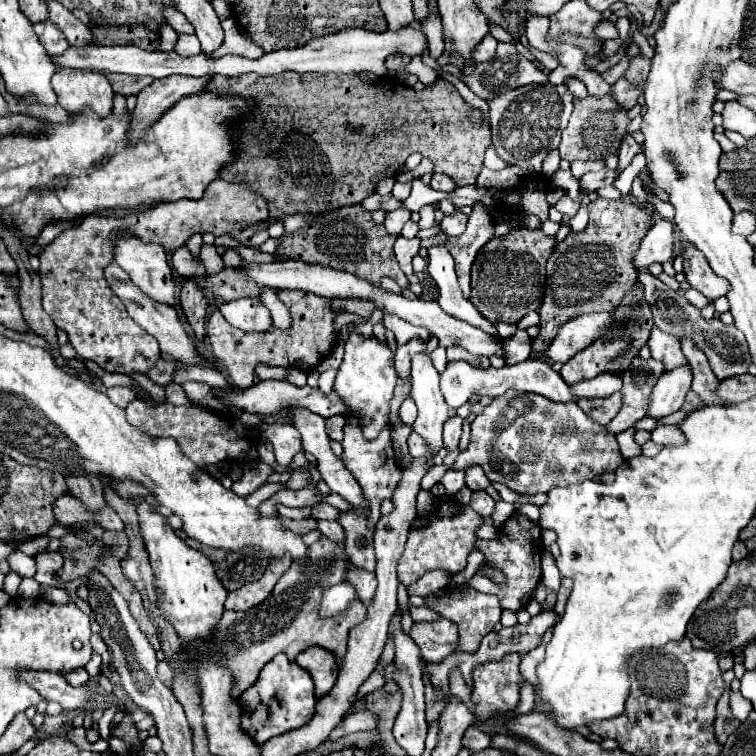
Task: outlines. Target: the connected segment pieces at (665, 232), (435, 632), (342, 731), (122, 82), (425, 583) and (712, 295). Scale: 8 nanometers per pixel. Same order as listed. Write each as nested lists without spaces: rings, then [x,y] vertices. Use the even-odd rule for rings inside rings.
[[[656,219],[656,223],[650,227],[650,231],[646,233],[636,251],[634,267],[646,269],[652,263],[664,263],[672,259],[672,249],[674,249],[674,223],[668,219]]]
[[[450,619],[414,623],[410,637],[420,647],[420,653],[428,663],[444,661],[458,649],[458,625],[454,625]]]
[[[356,711],[356,713],[348,713],[344,717],[344,721],[332,729],[330,739],[340,739],[344,735],[356,733],[356,731],[368,731],[376,727],[376,715],[372,715],[370,711]]]
[[[108,75],[118,95],[138,95],[146,85],[150,85],[152,77],[132,77],[132,75]]]
[[[440,569],[430,571],[430,573],[426,573],[418,583],[414,583],[414,585],[408,587],[408,595],[426,597],[426,595],[430,595],[430,593],[442,589],[442,587],[448,583],[448,577],[450,577],[450,573],[446,573],[446,571],[440,571]]]
[[[688,243],[684,247],[682,259],[684,259],[684,275],[686,275],[688,283],[692,285],[692,289],[700,291],[702,295],[706,295],[712,301],[718,299],[718,297],[722,297],[726,293],[726,289],[730,289],[728,281],[722,279],[722,277],[718,277],[710,269],[706,257],[698,249],[694,249],[694,245]]]

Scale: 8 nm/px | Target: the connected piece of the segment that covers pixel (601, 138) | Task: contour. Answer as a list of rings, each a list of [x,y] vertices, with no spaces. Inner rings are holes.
[[[610,93],[606,97],[574,99],[574,111],[568,127],[562,131],[562,141],[558,147],[560,157],[566,161],[574,161],[576,153],[580,153],[578,157],[582,157],[582,153],[598,153],[598,157],[616,155],[624,135],[628,135],[628,125],[630,125],[628,111],[622,109]]]

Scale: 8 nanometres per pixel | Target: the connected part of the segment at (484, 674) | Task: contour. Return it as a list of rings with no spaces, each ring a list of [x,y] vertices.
[[[508,653],[502,659],[478,665],[472,671],[472,699],[478,719],[488,719],[496,711],[510,711],[518,703],[518,689],[524,683],[518,671],[520,653]]]

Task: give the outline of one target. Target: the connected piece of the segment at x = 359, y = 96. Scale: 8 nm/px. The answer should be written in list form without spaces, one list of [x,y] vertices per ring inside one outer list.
[[[246,73],[238,77],[214,75],[204,91],[216,95],[238,95],[250,103],[248,113],[238,115],[230,125],[234,161],[220,169],[222,179],[244,181],[254,191],[266,197],[272,205],[272,217],[292,215],[292,213],[324,213],[330,209],[340,209],[346,205],[358,205],[364,197],[374,193],[374,187],[384,177],[394,177],[402,167],[408,155],[422,153],[434,161],[434,173],[450,175],[458,187],[474,185],[482,169],[486,145],[490,145],[490,127],[484,121],[480,127],[472,125],[468,119],[470,107],[460,97],[458,89],[438,77],[432,85],[426,85],[422,91],[402,85],[396,77],[382,77],[374,85],[360,83],[356,75],[338,77],[332,75],[332,81],[324,75],[256,75]]]

